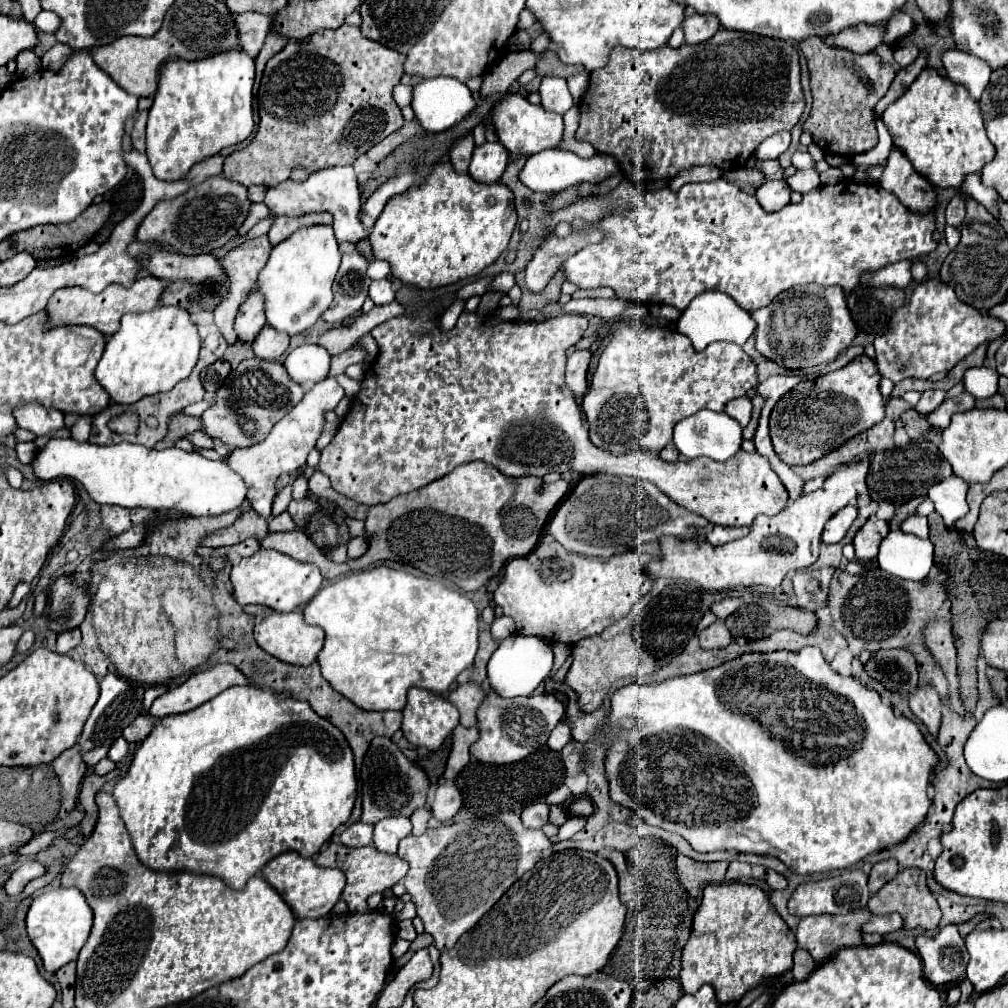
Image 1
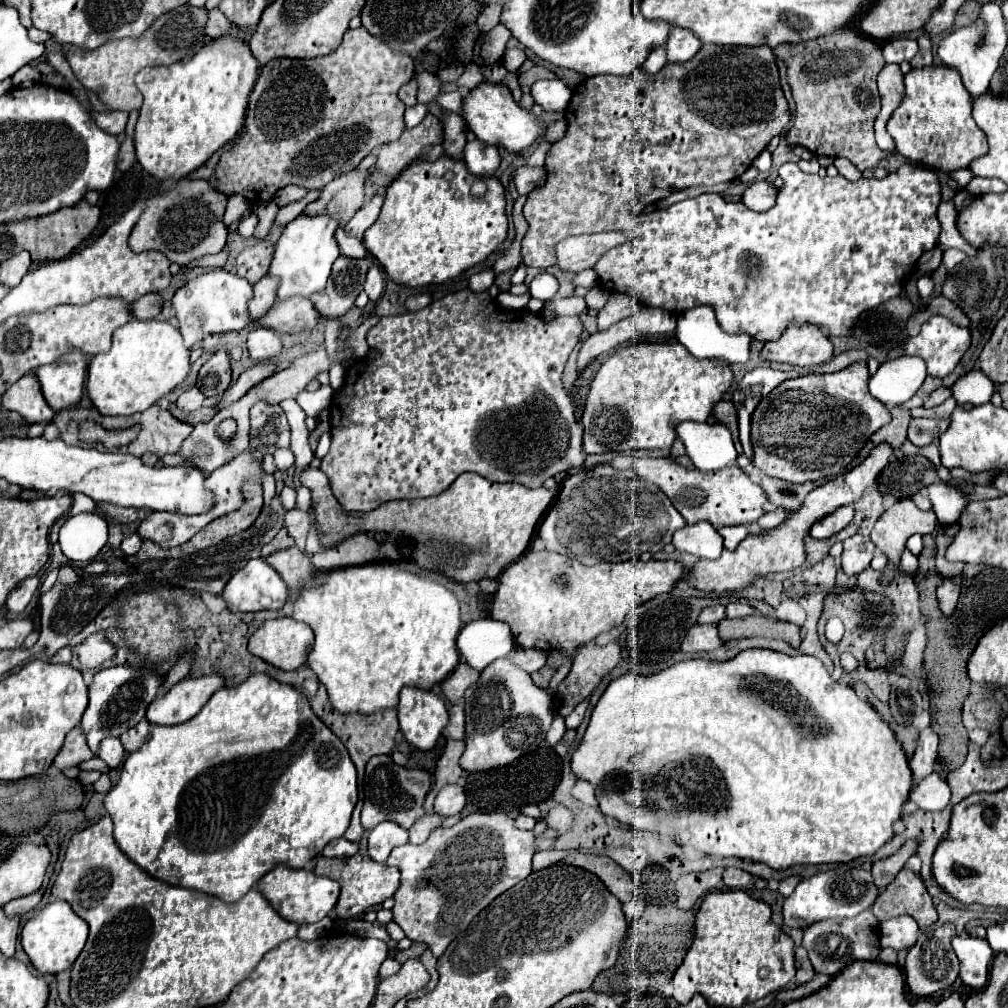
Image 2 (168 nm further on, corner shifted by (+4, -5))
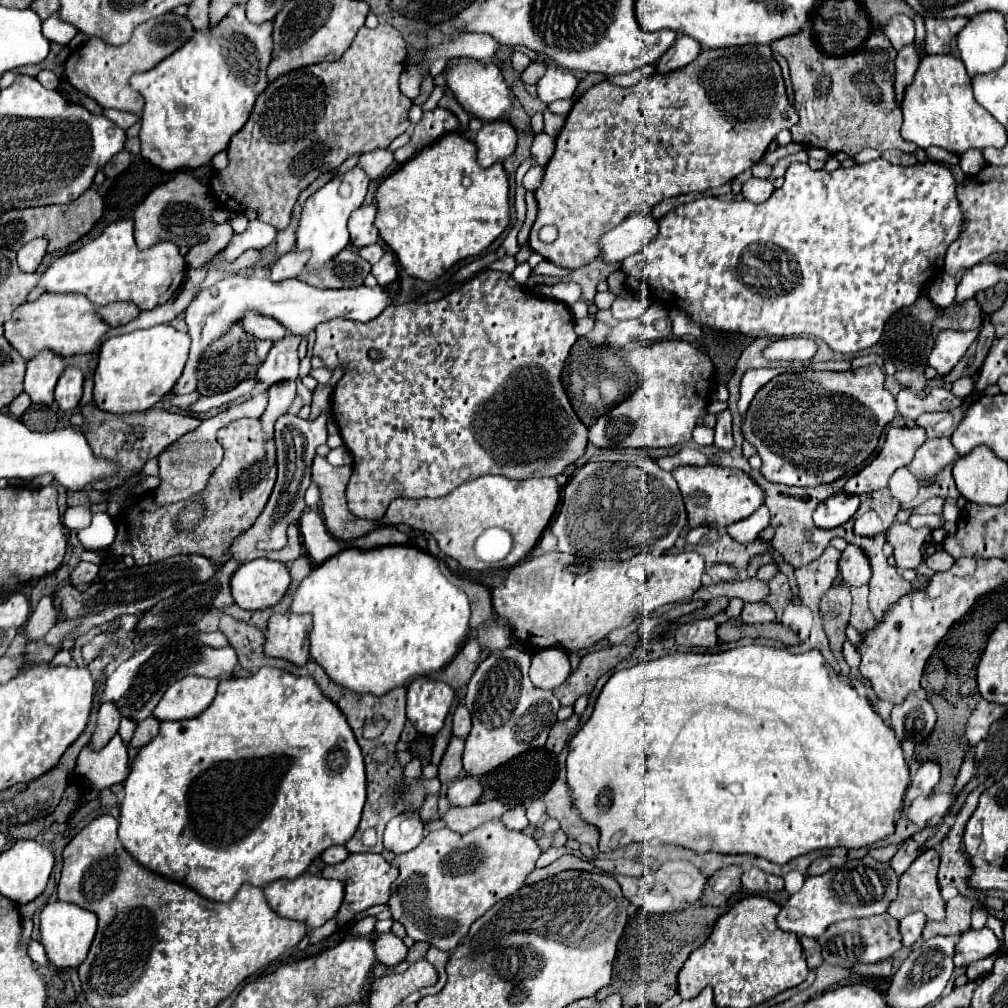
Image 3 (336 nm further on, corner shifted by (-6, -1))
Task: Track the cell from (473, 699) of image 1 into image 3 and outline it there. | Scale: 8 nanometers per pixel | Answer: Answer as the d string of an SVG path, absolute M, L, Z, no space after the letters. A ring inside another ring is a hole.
M459 704L453 714L453 736L467 738L469 730L471 730L471 716L469 716L467 708L463 704Z

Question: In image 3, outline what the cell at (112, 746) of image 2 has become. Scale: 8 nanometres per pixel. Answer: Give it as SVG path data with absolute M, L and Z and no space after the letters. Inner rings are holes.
M123 718L123 720L121 720L119 736L123 738L123 742L125 742L125 744L129 744L131 736L133 736L133 732L135 732L135 726L137 726L137 722L133 722L133 720L129 720L129 718Z

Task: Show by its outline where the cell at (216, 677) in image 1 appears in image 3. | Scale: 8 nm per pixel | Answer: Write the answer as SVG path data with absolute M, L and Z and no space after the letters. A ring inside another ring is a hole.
M185 676L167 688L153 710L153 716L163 720L185 720L199 716L215 698L219 680L203 676Z

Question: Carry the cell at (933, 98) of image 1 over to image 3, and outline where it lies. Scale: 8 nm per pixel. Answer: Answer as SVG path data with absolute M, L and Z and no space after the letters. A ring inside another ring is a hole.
M925 54L921 58L911 86L905 88L901 110L901 136L915 142L919 148L939 146L953 154L963 154L969 148L1003 148L1007 142L1007 130L975 102L969 74L963 62L953 54Z

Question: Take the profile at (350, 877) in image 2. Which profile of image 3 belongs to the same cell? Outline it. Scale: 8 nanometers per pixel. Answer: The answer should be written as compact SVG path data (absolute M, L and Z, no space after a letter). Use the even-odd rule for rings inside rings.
M349 854L347 860L343 860L341 864L325 866L321 876L335 878L335 880L343 882L343 886L345 886L345 898L337 912L339 928L343 928L355 914L359 914L371 906L377 906L377 904L387 904L387 900L391 896L391 882L397 878L397 874L399 874L399 870L395 866L391 866L381 854Z

